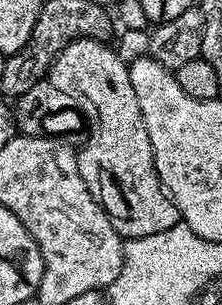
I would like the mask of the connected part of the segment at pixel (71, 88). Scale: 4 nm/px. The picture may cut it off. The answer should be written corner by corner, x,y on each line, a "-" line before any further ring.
77,38
75,41
67,45
55,58
55,63
51,66
49,71
49,80
57,88
61,88
61,92
65,92
65,96
71,98
72,103
77,107
80,115
85,119
85,126
87,122
87,130
91,133
91,139
83,146
83,151
78,151
77,157
79,159
79,171
81,172
81,180
85,180
85,184
89,188
89,192
96,200
103,205
103,210
111,218
113,228
119,233
119,237
126,240
128,238
140,238
141,236
153,236
157,232
165,232
169,228
180,225
181,219
179,210
176,208
174,202
171,201
166,190
163,188
163,181
159,178
159,173
155,167
153,160
153,148
149,144
149,132
145,132
145,124
143,123
143,113
141,112
141,104
137,104
137,92
133,92
133,84
129,80
129,72
127,71
128,63
123,62
123,58
115,50
110,50
107,47
106,41
98,38

